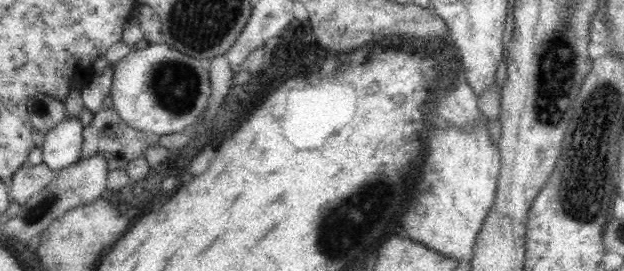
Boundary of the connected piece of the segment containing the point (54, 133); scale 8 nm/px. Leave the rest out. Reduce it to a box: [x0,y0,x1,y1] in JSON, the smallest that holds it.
[42,117,84,173]

